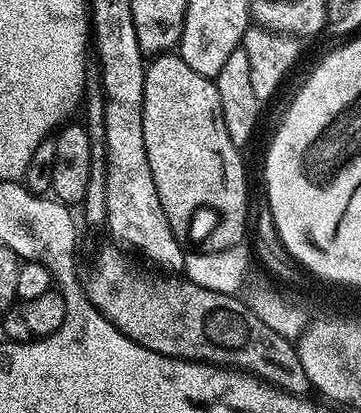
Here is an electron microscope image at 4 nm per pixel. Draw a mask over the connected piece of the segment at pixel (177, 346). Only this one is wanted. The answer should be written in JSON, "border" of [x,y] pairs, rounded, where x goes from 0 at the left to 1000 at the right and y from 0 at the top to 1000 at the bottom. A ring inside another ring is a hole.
{"border":[[[321,608],[280,613],[255,678],[247,685],[241,678],[238,722],[349,816],[460,864],[524,869],[529,879],[584,879],[590,889],[706,908],[709,915],[751,927],[773,947],[789,947],[803,956],[828,961],[853,956],[859,935],[848,901],[837,893],[837,877],[828,874],[823,833],[759,806],[759,797],[745,797],[729,777],[715,777],[715,768],[673,722],[584,707],[582,700],[529,685],[510,671],[418,676],[410,666],[363,666],[341,622],[330,617],[335,610]]]}

